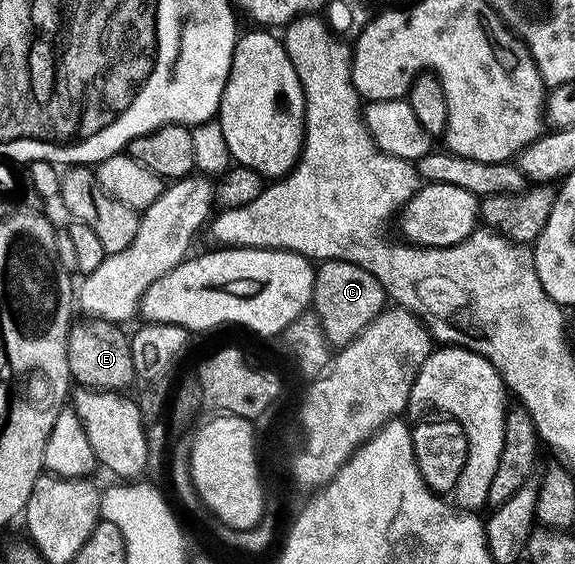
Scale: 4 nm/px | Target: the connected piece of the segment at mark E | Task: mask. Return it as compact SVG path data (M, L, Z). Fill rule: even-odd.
M83 318L80 324L79 321L72 323L71 333L67 335L67 353L71 379L78 387L123 394L131 383L136 383L131 338L119 328L122 327L118 323L94 318Z

